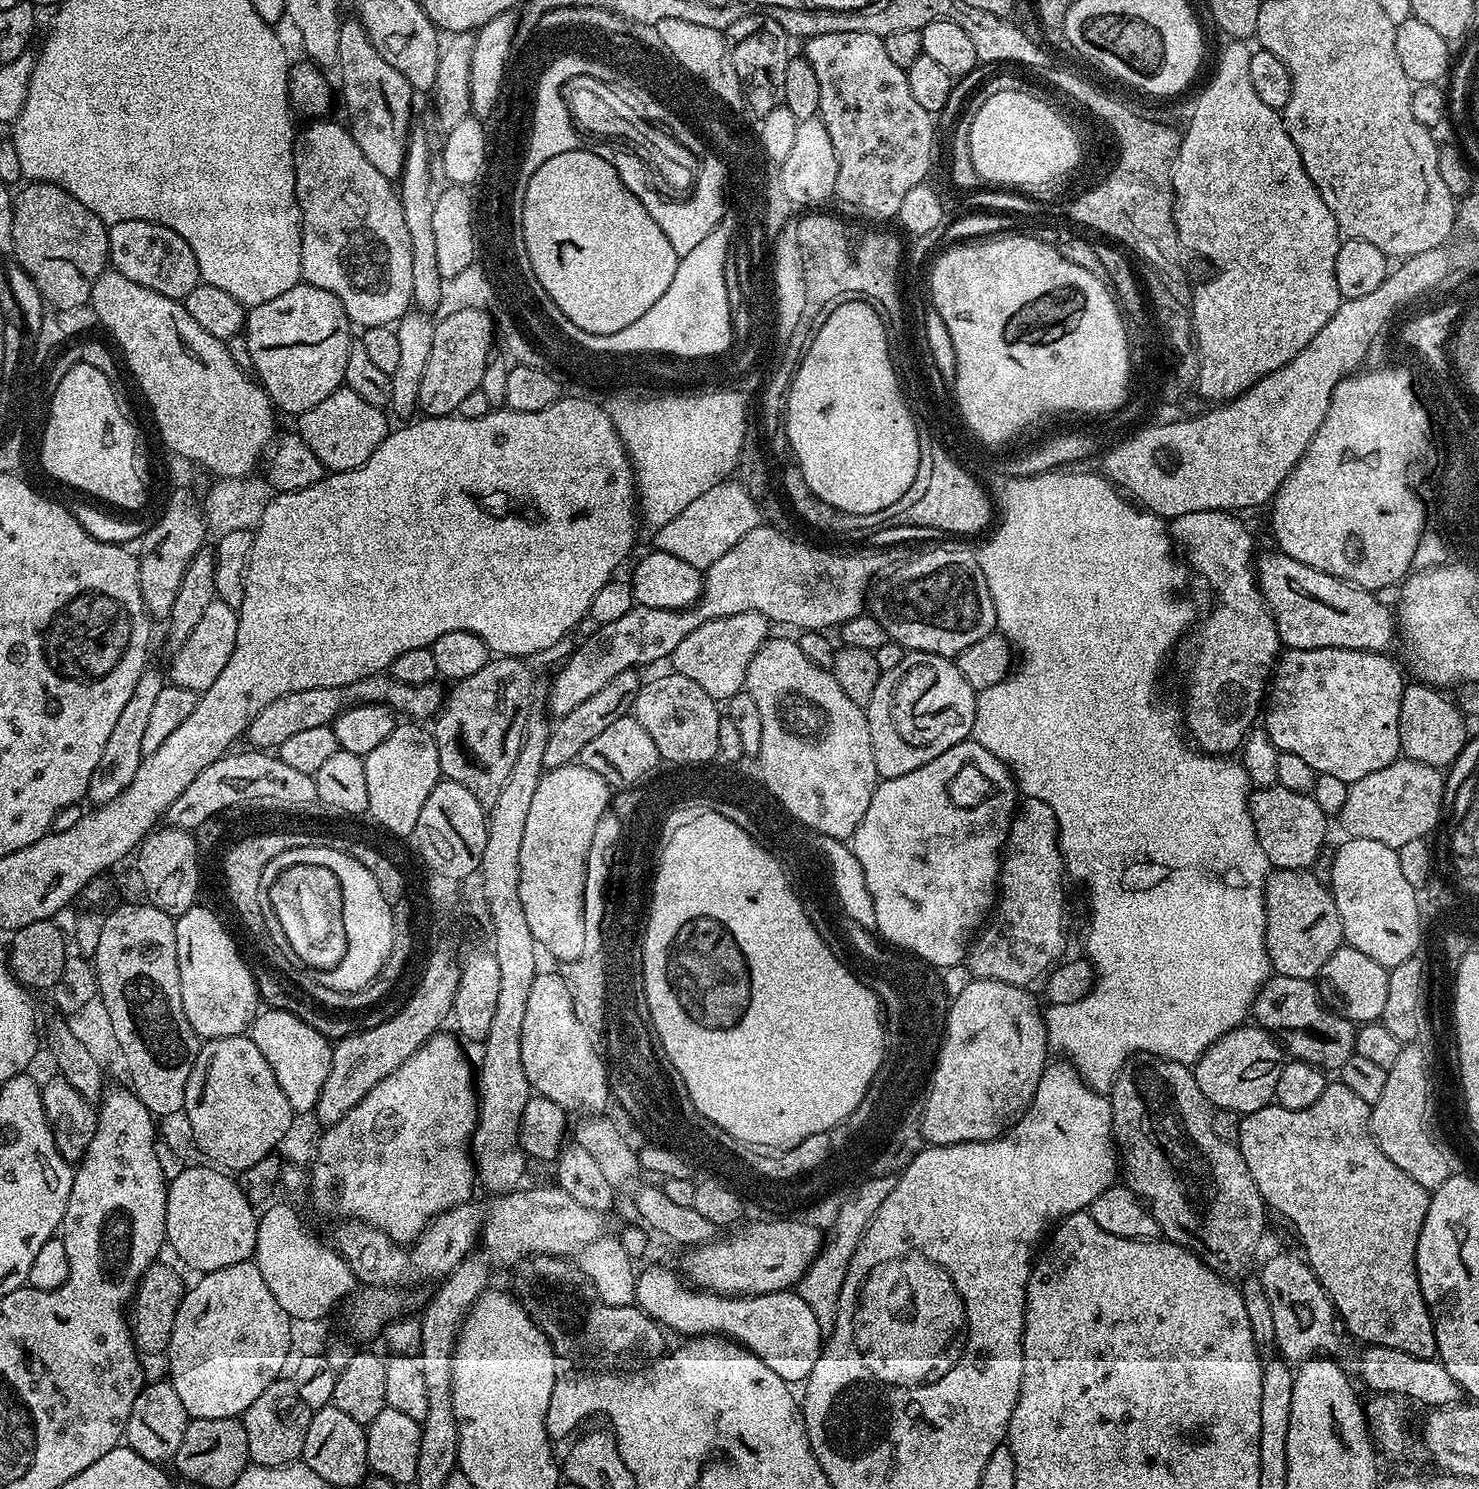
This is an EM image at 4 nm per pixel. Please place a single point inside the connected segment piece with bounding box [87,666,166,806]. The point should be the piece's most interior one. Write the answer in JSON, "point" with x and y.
{"point":[121,757]}

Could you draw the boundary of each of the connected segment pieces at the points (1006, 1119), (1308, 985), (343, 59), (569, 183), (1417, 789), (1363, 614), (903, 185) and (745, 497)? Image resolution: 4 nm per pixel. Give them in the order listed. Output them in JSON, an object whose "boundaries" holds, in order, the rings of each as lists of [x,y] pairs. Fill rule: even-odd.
{"boundaries":[[[[973,978],[962,994],[951,1001],[919,1124],[923,1139],[929,1145],[997,1139],[1028,1111],[1034,1090],[1038,1090],[1038,1082],[1050,1060],[1050,1035],[1044,1024],[1042,1008],[1036,1005],[1028,991],[1027,987],[1018,984]]],[[[1273,975],[1256,995],[1254,1020],[1256,1016],[1255,1023],[1273,1034],[1296,1032],[1292,1036],[1293,1042],[1296,1043],[1291,1052],[1293,1057],[1307,1060],[1310,1064],[1327,1065],[1329,1069],[1332,1067],[1332,1070],[1338,1070],[1355,1053],[1357,1025],[1343,1014],[1335,1016],[1334,1013],[1327,1012],[1320,1001],[1320,992],[1316,986],[1310,980]]],[[[355,18],[345,19],[338,30],[338,71],[344,87],[344,104],[352,111],[350,131],[367,161],[395,181],[404,168],[406,146],[412,120],[414,90],[372,44],[363,24]]],[[[596,150],[591,156],[582,154],[556,156],[552,164],[545,164],[544,169],[536,173],[536,180],[524,186],[521,228],[526,242],[526,254],[530,254],[530,266],[534,270],[534,278],[542,282],[542,290],[546,290],[546,294],[554,300],[554,306],[558,306],[570,322],[574,322],[576,326],[589,331],[590,334],[618,334],[618,330],[626,330],[626,326],[638,322],[638,318],[642,318],[642,314],[646,314],[646,310],[650,310],[650,306],[654,306],[654,302],[658,302],[658,298],[666,294],[666,286],[674,282],[674,270],[678,270],[681,261],[681,257],[676,255],[674,246],[670,246],[670,238],[662,234],[662,226],[658,226],[658,222],[650,218],[650,210],[646,210],[646,206],[642,206],[642,202],[638,202],[638,198],[630,194],[618,170],[614,170],[614,166],[610,166],[610,162],[606,162],[606,158],[602,158]]],[[[1397,758],[1393,764],[1390,766],[1386,766],[1382,770],[1378,770],[1374,774],[1366,774],[1366,778],[1362,778],[1361,780],[1355,780],[1353,784],[1348,785],[1348,793],[1346,794],[1346,806],[1342,806],[1342,810],[1340,811],[1340,815],[1338,817],[1338,823],[1341,824],[1342,827],[1345,828],[1346,831],[1348,831],[1347,835],[1349,837],[1358,839],[1358,840],[1373,840],[1374,842],[1382,842],[1382,846],[1390,846],[1391,848],[1398,849],[1402,846],[1406,846],[1406,842],[1414,842],[1414,838],[1425,838],[1429,835],[1428,832],[1432,832],[1436,828],[1436,823],[1440,820],[1440,810],[1442,814],[1442,809],[1445,807],[1444,805],[1444,784],[1445,784],[1445,773],[1441,771],[1439,768],[1435,768],[1434,766],[1426,766],[1422,762],[1414,762],[1413,760],[1409,760],[1407,758]]],[[[1271,550],[1264,557],[1255,561],[1254,567],[1256,570],[1256,578],[1260,585],[1260,593],[1264,596],[1264,601],[1268,604],[1268,611],[1272,613],[1272,621],[1276,623],[1276,629],[1280,635],[1281,645],[1285,649],[1291,650],[1297,648],[1298,650],[1314,650],[1315,648],[1349,648],[1350,650],[1362,650],[1363,652],[1382,652],[1387,653],[1388,647],[1392,644],[1393,638],[1397,635],[1398,624],[1394,619],[1394,612],[1391,607],[1387,608],[1382,601],[1379,600],[1375,591],[1358,588],[1354,584],[1349,584],[1347,580],[1339,580],[1336,576],[1326,574],[1322,570],[1314,570],[1310,566],[1306,566],[1302,562],[1298,562],[1294,558],[1290,558],[1285,552],[1279,550]]],[[[865,32],[818,34],[803,41],[802,48],[802,58],[810,70],[814,70],[814,78],[818,78],[818,119],[826,126],[826,134],[830,134],[830,142],[834,142],[834,154],[838,158],[835,199],[849,204],[856,212],[871,209],[881,218],[899,217],[902,198],[906,198],[914,186],[929,179],[932,143],[936,140],[933,113],[922,110],[914,94],[910,94],[908,73],[886,55],[883,36]]],[[[725,482],[710,486],[706,494],[694,498],[682,514],[670,518],[666,526],[655,529],[655,551],[674,554],[674,558],[682,558],[682,562],[690,562],[690,566],[707,570],[730,546],[742,542],[750,530],[761,527],[762,517],[759,504],[748,493],[740,482]]]]}

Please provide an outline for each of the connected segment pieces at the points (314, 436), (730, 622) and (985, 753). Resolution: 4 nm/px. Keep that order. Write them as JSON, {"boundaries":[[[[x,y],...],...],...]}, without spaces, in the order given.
{"boundaries":[[[[341,386],[322,398],[318,406],[299,413],[297,420],[300,421],[295,431],[302,442],[306,442],[306,446],[318,454],[318,462],[322,462],[329,473],[345,472],[362,466],[366,458],[370,458],[370,454],[374,454],[374,450],[378,450],[380,443],[388,437],[390,425],[384,415],[385,409],[370,406],[370,402],[358,398],[354,390]]],[[[757,612],[714,618],[678,642],[678,650],[674,650],[670,657],[671,671],[682,674],[682,678],[690,678],[690,682],[698,682],[698,686],[702,686],[702,690],[706,690],[706,694],[713,696],[717,702],[727,702],[744,688],[750,658],[754,658],[764,641],[769,639],[768,628],[770,621]]],[[[971,738],[958,742],[958,746],[950,746],[946,754],[938,754],[938,758],[926,762],[926,766],[918,766],[918,770],[910,770],[910,774],[880,780],[874,790],[874,798],[870,798],[870,806],[866,806],[866,814],[862,814],[862,822],[858,822],[858,830],[854,830],[854,834],[850,837],[850,847],[858,858],[858,862],[861,863],[862,874],[866,874],[866,887],[874,898],[875,931],[880,936],[884,935],[889,940],[884,939],[889,945],[920,957],[936,970],[943,970],[961,963],[965,959],[974,933],[985,923],[984,915],[987,912],[989,915],[997,903],[1004,841],[1008,838],[1008,826],[1012,822],[1017,807],[1018,789],[1012,773],[996,755],[990,754],[987,744],[979,744],[977,740]]]]}

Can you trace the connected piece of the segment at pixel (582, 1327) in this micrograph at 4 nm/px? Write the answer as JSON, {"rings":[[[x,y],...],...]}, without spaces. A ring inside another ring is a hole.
{"rings":[[[530,1256],[515,1265],[512,1276],[511,1291],[520,1305],[552,1343],[557,1357],[568,1360],[585,1360],[585,1365],[595,1366],[600,1370],[635,1370],[643,1365],[651,1364],[659,1356],[664,1355],[665,1329],[657,1324],[651,1316],[647,1316],[639,1306],[610,1306],[602,1302],[598,1290],[586,1278],[586,1274],[571,1259],[562,1256]]]}

